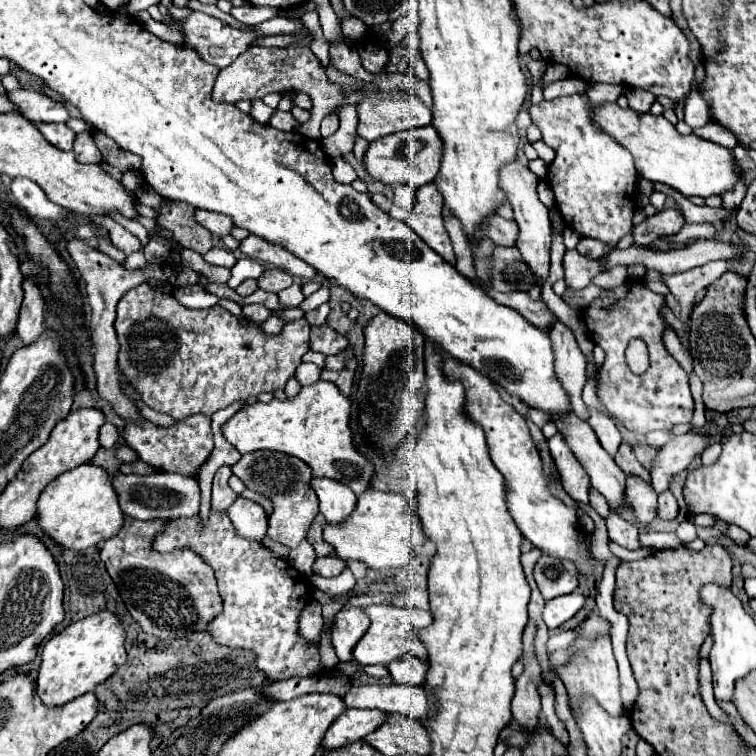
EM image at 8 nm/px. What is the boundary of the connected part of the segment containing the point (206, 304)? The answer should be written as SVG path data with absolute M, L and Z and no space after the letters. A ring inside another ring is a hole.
M198 284L180 287L175 290L174 295L180 304L191 309L207 309L219 301L216 295L207 292Z

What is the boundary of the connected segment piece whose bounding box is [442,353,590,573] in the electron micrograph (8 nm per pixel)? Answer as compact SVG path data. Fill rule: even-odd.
M442 353L442 355L444 355L444 375L450 381L460 381L464 385L464 393L466 393L464 413L468 415L468 419L472 419L474 423L478 423L484 429L486 443L490 449L490 459L492 459L494 467L506 479L506 483L504 483L506 485L506 503L508 503L508 511L510 511L516 527L522 531L522 535L534 547L538 547L554 557L574 561L576 569L580 573L590 573L590 561L580 557L580 553L578 553L580 525L574 515L574 509L566 507L562 501L558 501L556 497L550 495L544 473L542 473L540 455L530 437L524 417L520 417L498 395L498 391L494 389L492 381L486 375L474 371L470 365L450 357L448 353Z

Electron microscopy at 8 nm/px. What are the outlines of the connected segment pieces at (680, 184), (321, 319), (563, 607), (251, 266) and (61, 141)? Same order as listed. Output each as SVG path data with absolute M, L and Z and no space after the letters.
M604 103L592 107L592 119L606 135L616 139L624 149L632 153L636 171L644 179L666 183L668 187L680 191L684 197L722 195L726 189L734 187L740 177L740 173L734 167L734 157L730 149L700 139L694 133L680 135L676 127L662 115L652 115L650 111L638 113L630 107L622 109L616 103Z
M326 302L322 304L319 309L311 311L311 318L308 318L310 316L310 313L305 313L304 317L310 323L311 326L319 326L324 323L326 323L327 316L330 312L330 306L329 303Z
M574 591L572 595L562 595L562 597L550 599L544 605L542 619L548 625L548 629L556 629L558 625L562 625L570 617L574 617L584 607L584 601L586 599L580 591Z
M240 259L232 267L232 277L228 279L228 285L232 289L236 289L242 281L246 281L246 279L258 279L258 277L262 277L262 273L264 273L264 265L252 261L252 259Z
M42 123L42 125L36 125L42 135L58 149L62 151L72 151L72 145L74 145L74 131L70 131L66 125L52 125L52 123Z

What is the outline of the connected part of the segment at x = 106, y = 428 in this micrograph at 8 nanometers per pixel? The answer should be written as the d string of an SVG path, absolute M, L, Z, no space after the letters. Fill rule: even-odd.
M104 423L100 427L100 437L98 439L100 439L100 445L102 447L106 447L106 449L114 447L116 441L118 441L118 429L112 423Z

